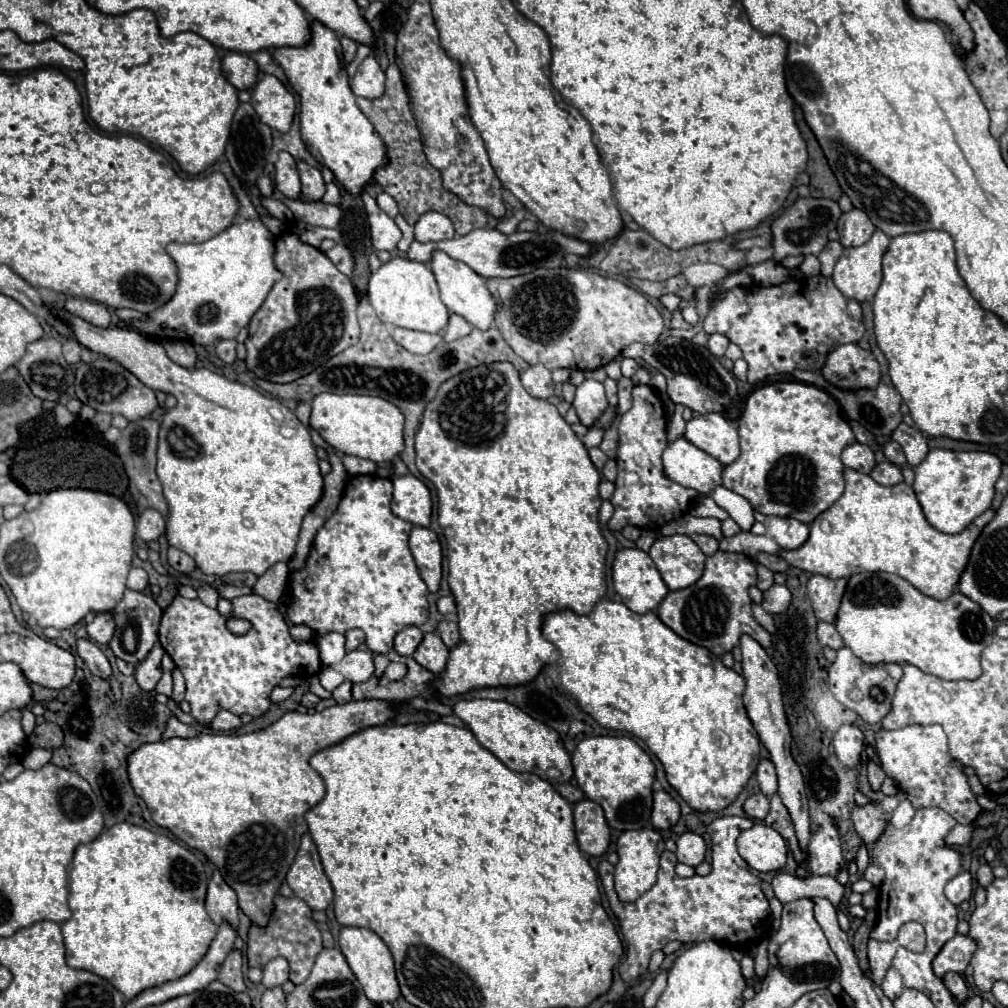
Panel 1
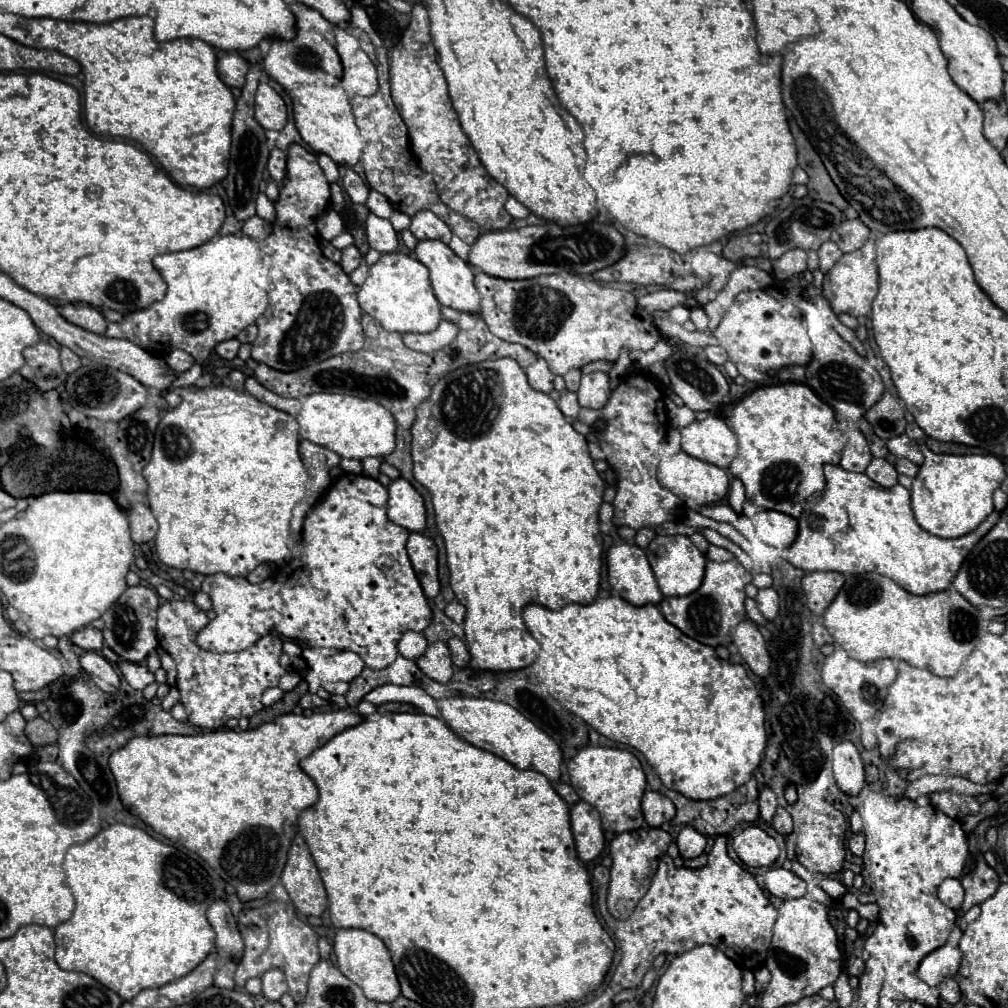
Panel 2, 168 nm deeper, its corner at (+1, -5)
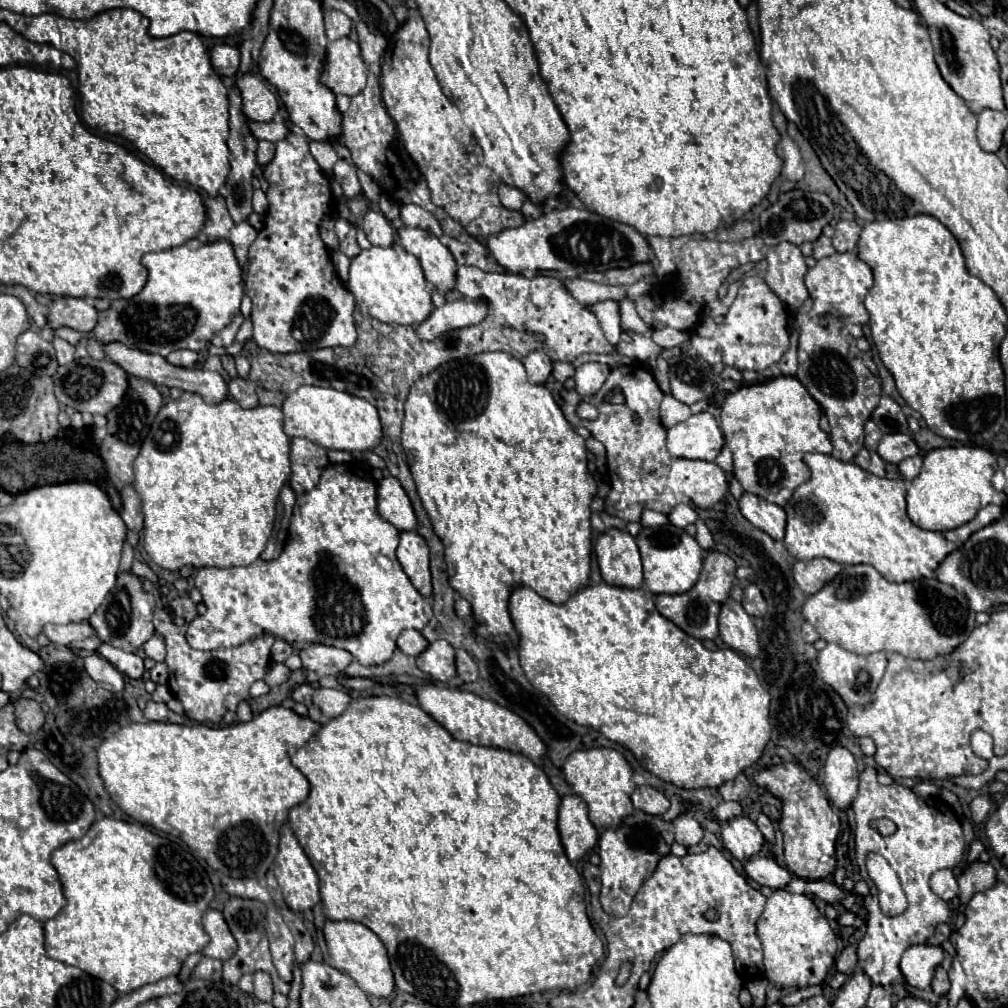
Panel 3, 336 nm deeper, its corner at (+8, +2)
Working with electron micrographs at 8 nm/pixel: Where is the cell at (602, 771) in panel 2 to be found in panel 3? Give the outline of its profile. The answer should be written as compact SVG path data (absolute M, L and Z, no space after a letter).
M592 747L592 749L584 749L584 751L574 751L564 761L564 767L562 767L564 777L566 777L568 785L572 787L572 791L588 803L590 821L596 827L604 827L604 829L618 827L624 817L634 813L630 793L636 789L636 785L632 783L630 767L628 767L628 771L624 769L620 773L620 767L624 767L624 765L628 765L624 755L620 755L614 749L606 749L606 747Z

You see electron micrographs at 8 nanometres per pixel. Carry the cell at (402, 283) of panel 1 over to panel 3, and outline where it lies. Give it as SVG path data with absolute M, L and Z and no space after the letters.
M370 247L354 257L350 265L348 291L354 295L358 305L368 309L370 317L382 323L414 327L434 309L420 261L400 247Z

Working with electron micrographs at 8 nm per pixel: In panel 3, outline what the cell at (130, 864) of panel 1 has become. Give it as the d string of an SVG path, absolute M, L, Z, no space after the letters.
M104 817L94 821L82 839L54 849L52 865L58 871L68 903L58 917L44 923L44 947L50 959L74 965L110 983L120 993L130 993L146 983L178 975L186 957L202 951L208 943L208 935L202 929L202 913L214 897L214 887L206 869L180 839L162 837L140 823Z

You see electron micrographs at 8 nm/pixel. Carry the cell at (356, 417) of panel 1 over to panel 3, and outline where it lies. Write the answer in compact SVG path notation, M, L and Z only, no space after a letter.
M302 385L298 391L290 393L282 403L284 413L284 433L292 437L304 437L312 443L338 449L338 451L372 451L382 439L382 425L378 411L366 399L350 395L346 391L336 391L332 387Z

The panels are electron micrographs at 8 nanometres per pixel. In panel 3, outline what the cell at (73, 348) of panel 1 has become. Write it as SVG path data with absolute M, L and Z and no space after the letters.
M54 337L52 345L54 345L54 349L56 349L56 359L58 359L60 365L68 365L68 363L74 361L74 347L72 347L68 341Z

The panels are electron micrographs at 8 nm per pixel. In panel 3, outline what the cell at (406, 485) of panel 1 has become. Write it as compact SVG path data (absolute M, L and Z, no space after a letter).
M386 477L378 483L378 513L398 531L412 531L416 527L412 503L394 477Z

